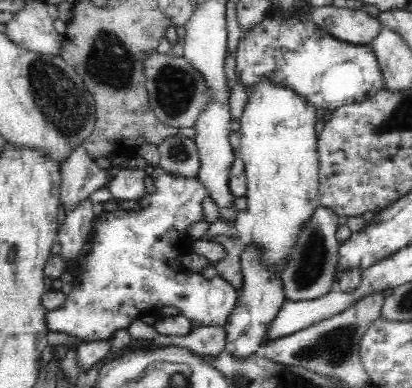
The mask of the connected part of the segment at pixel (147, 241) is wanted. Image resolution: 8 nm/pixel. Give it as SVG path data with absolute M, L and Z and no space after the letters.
M157 168L152 173L152 179L154 181L156 191L150 196L143 196L138 202L141 203L141 211L135 212L132 210L124 210L119 208L117 211L107 212L104 218L96 225L96 230L94 231L94 236L90 242L86 242L84 245L81 255L77 262L82 263L82 278L80 282L73 287L71 293L66 297L63 305L52 312L47 312L45 315L45 324L48 325L48 331L53 333L67 333L69 336L80 337L85 342L109 340L113 332L119 329L127 329L130 323L133 323L138 317L147 311L159 310L165 305L173 305L182 311L182 315L190 319L195 326L218 326L224 327L225 321L228 319L229 313L233 309L233 305L236 303L238 290L229 284L226 280L223 280L221 276L215 276L214 278L205 278L200 273L185 273L185 271L177 271L173 267L167 267L169 261L179 257L179 255L185 255L185 247L187 243L191 241L191 237L187 237L187 227L193 225L193 223L199 223L199 221L204 219L203 211L203 199L207 195L208 190L206 187L198 180L198 178L183 178L175 177L165 173L163 168Z

